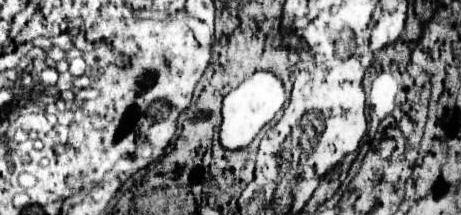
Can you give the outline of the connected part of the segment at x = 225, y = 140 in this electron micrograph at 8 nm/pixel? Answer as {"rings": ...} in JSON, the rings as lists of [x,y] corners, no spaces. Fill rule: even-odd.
{"rings":[[[255,72],[247,80],[243,80],[237,88],[233,88],[225,98],[223,98],[223,108],[221,108],[221,126],[219,126],[219,142],[221,148],[227,152],[237,152],[243,150],[251,140],[259,134],[259,130],[275,118],[275,114],[281,110],[285,104],[285,90],[283,84],[277,76],[271,72]]]}

